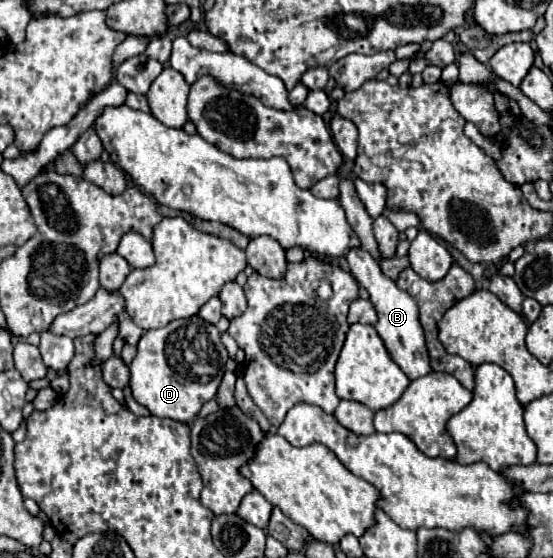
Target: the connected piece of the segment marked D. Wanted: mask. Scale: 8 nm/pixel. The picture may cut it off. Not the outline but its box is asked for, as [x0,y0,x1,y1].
[129,315,227,423]

